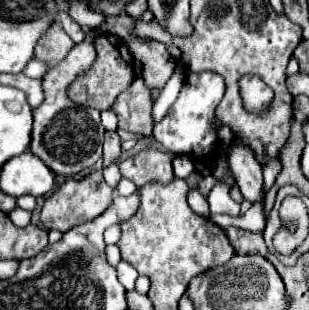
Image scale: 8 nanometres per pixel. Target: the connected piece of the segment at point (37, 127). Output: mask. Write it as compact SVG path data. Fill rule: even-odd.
M89 32L85 40L77 44L59 66L55 66L43 76L45 100L41 106L33 110L33 132L31 132L29 152L41 158L47 164L47 168L51 168L57 176L77 174L85 168L91 168L101 158L101 144L105 130L99 120L99 110L79 106L65 96L67 84L79 72L87 70L87 66L91 66L91 62L95 60L95 48L93 48L95 36L97 36L95 32Z

